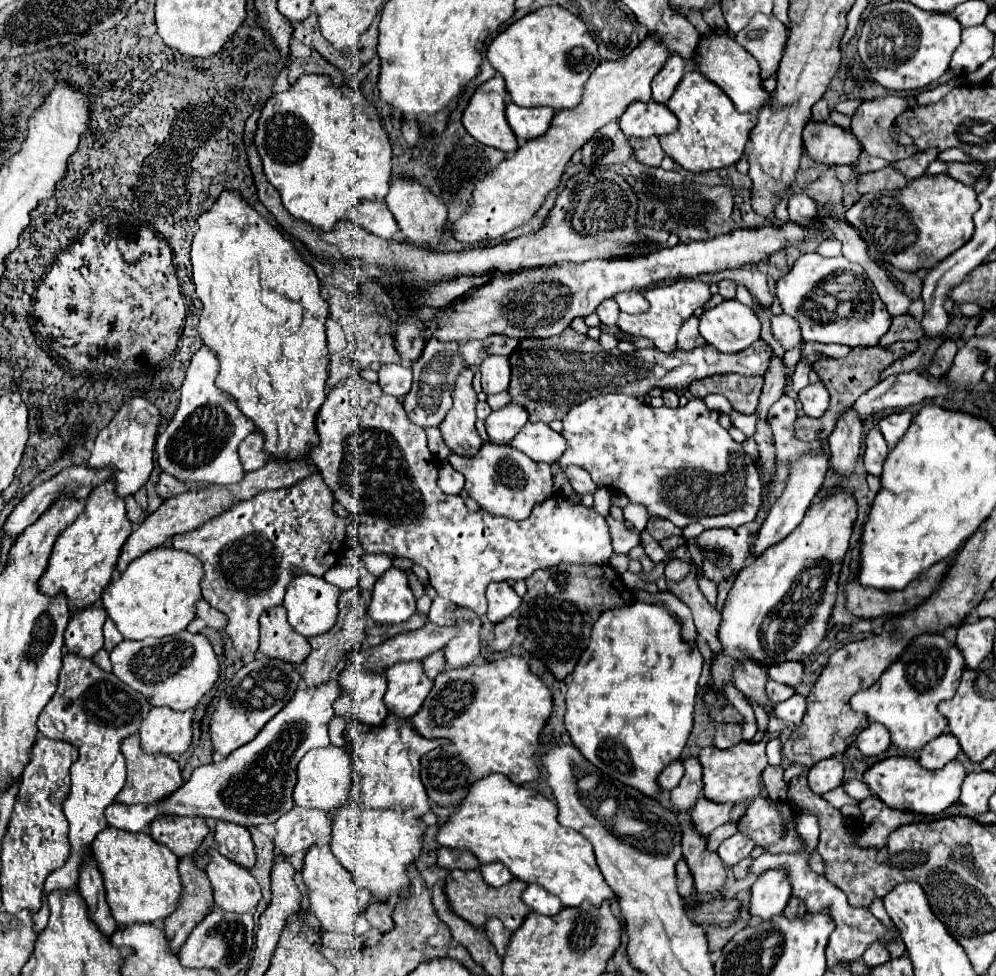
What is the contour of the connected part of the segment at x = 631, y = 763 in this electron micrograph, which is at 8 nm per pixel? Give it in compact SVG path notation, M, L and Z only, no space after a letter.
M634 602L632 606L606 610L592 626L592 638L572 670L570 694L566 694L564 726L574 746L596 768L638 788L646 796L656 798L660 792L656 774L670 762L680 758L680 752L692 732L692 712L698 694L698 680L702 672L702 656L692 642L682 638L682 626L668 608L660 604Z

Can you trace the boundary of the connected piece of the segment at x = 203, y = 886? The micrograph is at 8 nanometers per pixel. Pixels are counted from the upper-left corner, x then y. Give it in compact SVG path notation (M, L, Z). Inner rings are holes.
M186 856L180 860L178 868L184 884L184 896L178 910L172 912L164 922L172 952L178 952L182 948L184 940L188 940L188 932L192 932L192 928L196 928L196 924L200 924L200 920L204 920L204 916L216 906L210 880L206 872L200 872L200 868L196 868L196 860L192 856Z

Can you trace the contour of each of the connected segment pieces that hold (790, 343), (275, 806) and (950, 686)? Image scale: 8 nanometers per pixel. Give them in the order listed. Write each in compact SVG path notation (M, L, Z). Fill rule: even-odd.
M786 314L772 316L770 318L770 324L772 324L774 338L780 342L780 346L784 350L792 350L792 348L796 348L796 346L802 344L798 322L792 316L786 316Z
M330 680L330 682L316 686L316 688L298 690L296 696L288 702L288 706L282 708L280 716L276 716L276 720L272 720L272 724L268 724L268 728L264 728L264 732L260 732L260 736L256 736L256 740L252 740L252 744L244 744L244 746L236 748L236 752L232 752L222 762L210 762L206 766L196 768L192 772L190 780L184 782L174 792L174 796L166 796L164 800L158 800L156 804L134 804L134 806L126 806L120 802L110 804L106 808L108 826L122 828L128 832L142 832L142 830L148 830L156 818L166 816L166 814L228 820L228 822L240 824L240 826L260 826L260 824L276 822L284 812L290 812L290 808L294 806L292 792L296 786L296 766L302 760L302 756L312 748L320 748L320 746L330 744L328 722L334 716L332 704L338 696L340 696L340 684L336 680Z
M922 634L908 646L908 652L904 652L898 662L894 662L888 672L880 676L876 684L854 694L850 704L854 710L864 712L868 720L886 726L896 748L920 750L918 762L922 768L940 770L944 768L944 764L952 762L958 756L960 744L952 734L942 734L946 730L946 720L938 714L936 706L942 700L954 696L962 672L964 658L954 642L948 642L942 634Z

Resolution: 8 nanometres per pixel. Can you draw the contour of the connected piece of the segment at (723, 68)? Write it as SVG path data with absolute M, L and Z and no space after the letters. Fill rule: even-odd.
M712 32L710 36L702 36L700 50L694 62L708 80L718 84L730 96L738 112L760 112L760 108L764 108L764 104L772 100L772 94L766 92L762 86L758 62L728 34Z

